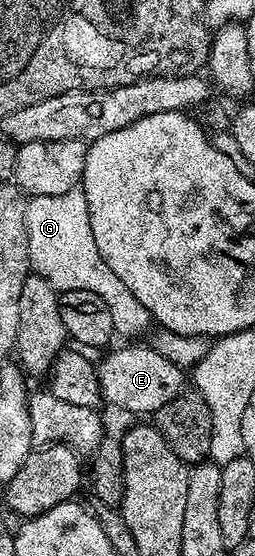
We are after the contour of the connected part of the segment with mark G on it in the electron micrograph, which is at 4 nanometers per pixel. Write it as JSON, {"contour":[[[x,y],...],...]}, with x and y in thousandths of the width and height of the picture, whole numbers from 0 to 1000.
{"contour":[[[318,336],[263,342],[263,349],[110,354],[106,442],[118,484],[200,507],[224,527],[357,522],[357,529],[388,529],[388,536],[435,550],[435,579],[463,606],[522,604],[592,583],[584,559],[553,549],[545,536],[529,536],[529,529],[467,507],[435,478],[404,471],[404,457],[388,457],[388,442],[373,442],[373,421],[357,421],[357,385]]]}

